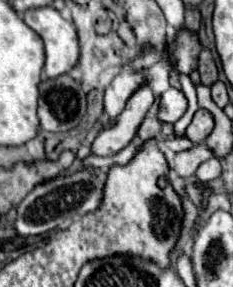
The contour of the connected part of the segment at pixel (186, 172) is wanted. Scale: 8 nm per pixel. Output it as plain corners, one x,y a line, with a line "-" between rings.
196,145
190,151
182,151
174,155
174,171
180,177
192,177
198,165
210,157
212,157
212,151
208,151
204,145

